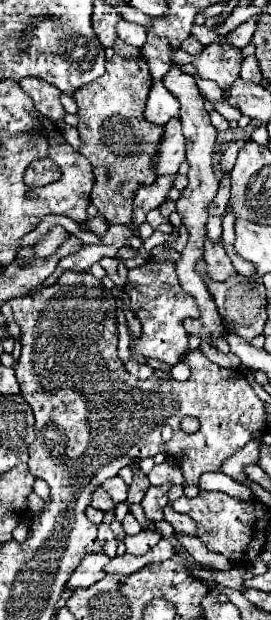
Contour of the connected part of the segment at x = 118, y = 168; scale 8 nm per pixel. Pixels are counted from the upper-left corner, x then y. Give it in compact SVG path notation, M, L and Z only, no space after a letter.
M114 56L106 60L104 76L82 86L82 90L74 94L80 116L80 154L84 154L94 168L94 188L90 192L90 200L110 224L130 224L132 200L138 186L156 180L152 162L158 156L164 126L144 118L151 85L152 77L144 58L126 60Z

